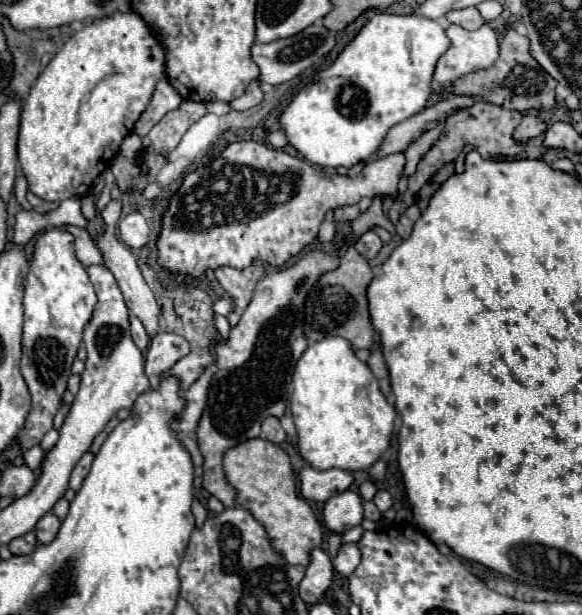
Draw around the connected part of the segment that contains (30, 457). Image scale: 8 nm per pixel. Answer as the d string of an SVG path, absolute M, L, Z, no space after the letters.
M36 445L36 447L32 447L32 449L28 449L26 453L24 453L24 461L26 461L26 465L30 467L30 469L40 469L40 465L42 465L42 457L44 457L44 449L40 447L40 445Z

